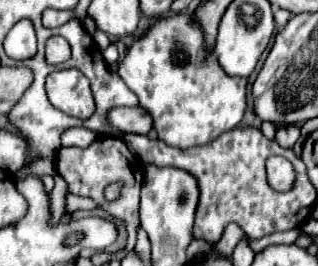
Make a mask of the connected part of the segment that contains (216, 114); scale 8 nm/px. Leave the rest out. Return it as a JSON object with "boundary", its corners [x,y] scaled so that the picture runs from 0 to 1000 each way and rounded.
{"boundary":[[[604,60],[503,68],[396,195],[371,278],[434,361],[440,398],[478,429],[497,519],[547,556],[585,564],[667,534],[698,496],[742,481],[774,414],[780,301],[717,286],[673,203],[648,203],[635,113]]]}

